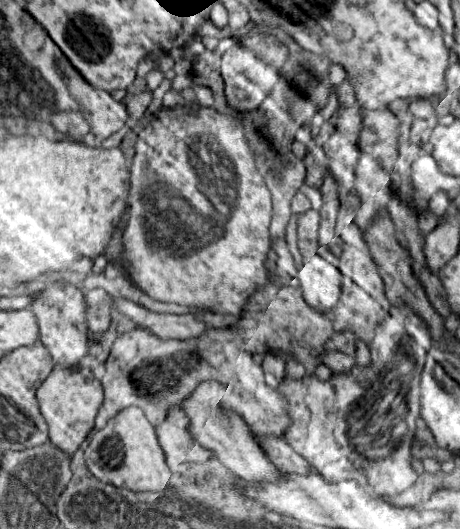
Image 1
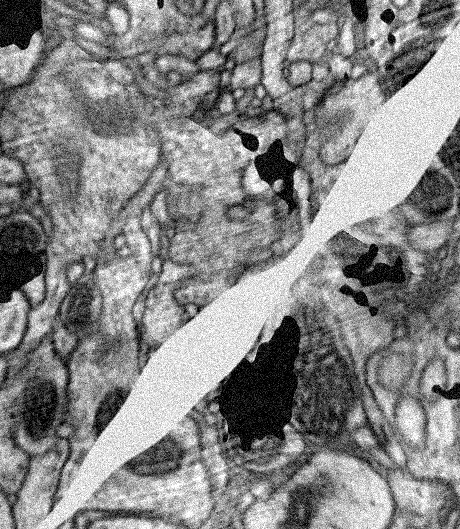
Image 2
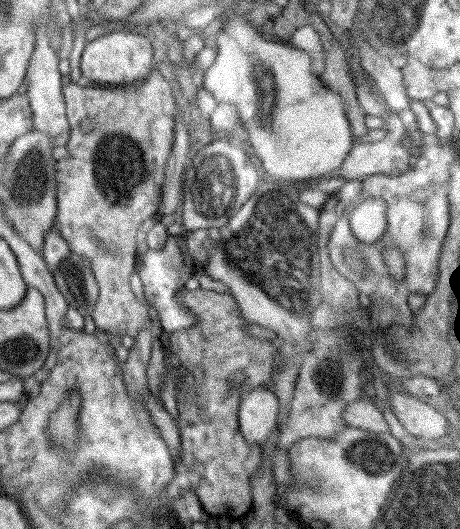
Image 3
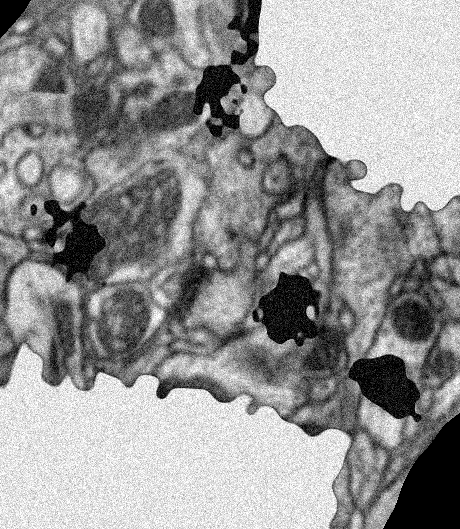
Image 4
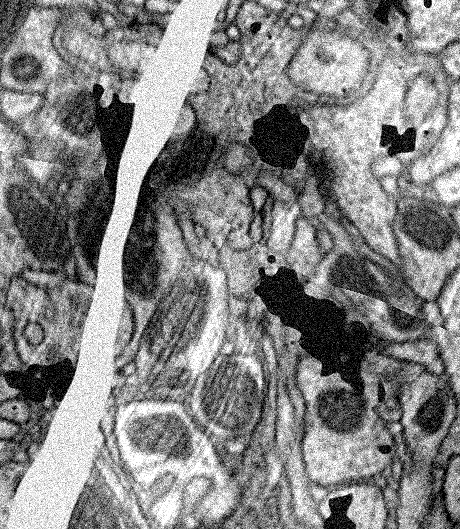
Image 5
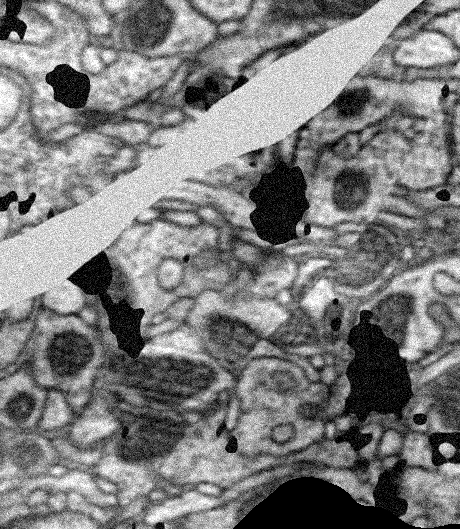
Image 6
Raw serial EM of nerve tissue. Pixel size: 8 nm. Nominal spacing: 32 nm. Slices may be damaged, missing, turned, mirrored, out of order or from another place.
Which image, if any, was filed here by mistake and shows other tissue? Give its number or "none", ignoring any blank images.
1

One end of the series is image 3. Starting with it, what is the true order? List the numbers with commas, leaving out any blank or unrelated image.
3, 2, 4, 5, 6

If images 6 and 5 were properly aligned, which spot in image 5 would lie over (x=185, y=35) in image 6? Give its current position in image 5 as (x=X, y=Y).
(x=422, y=266)

